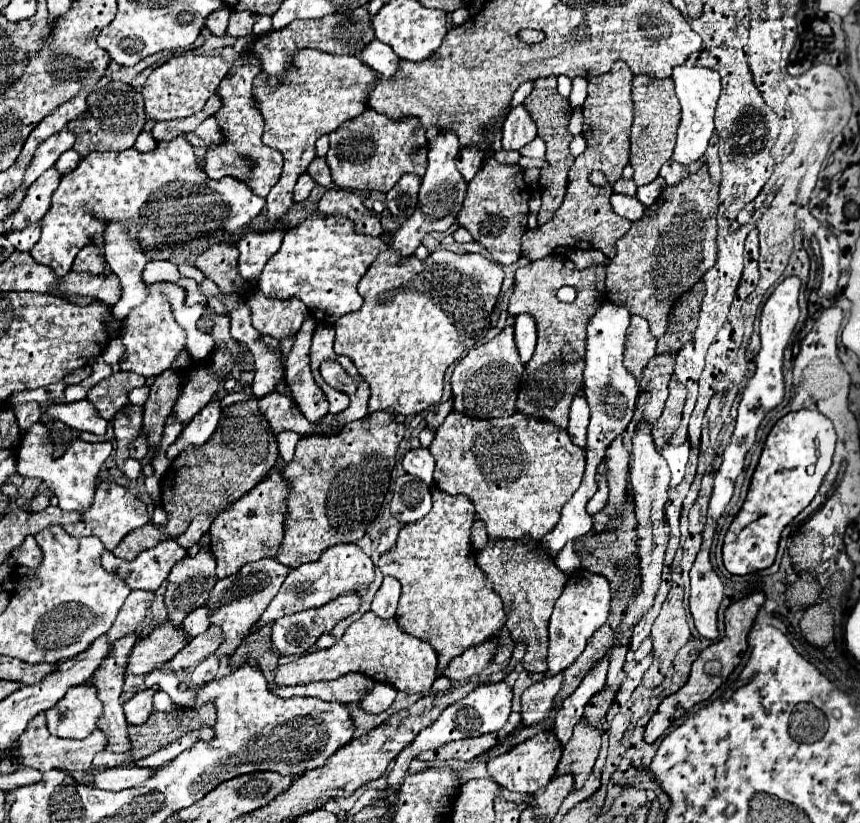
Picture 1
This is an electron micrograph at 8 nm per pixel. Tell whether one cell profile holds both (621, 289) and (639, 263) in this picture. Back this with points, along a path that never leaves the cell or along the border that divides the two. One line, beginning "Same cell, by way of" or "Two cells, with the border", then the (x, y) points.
Same cell, by way of (625, 274)

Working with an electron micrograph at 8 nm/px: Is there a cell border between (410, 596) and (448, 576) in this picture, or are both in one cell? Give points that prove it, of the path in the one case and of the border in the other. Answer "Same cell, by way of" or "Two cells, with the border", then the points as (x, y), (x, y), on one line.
Same cell, by way of (429, 582)

